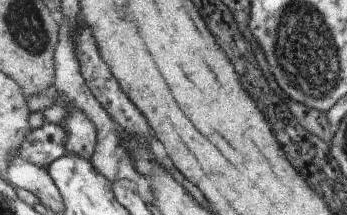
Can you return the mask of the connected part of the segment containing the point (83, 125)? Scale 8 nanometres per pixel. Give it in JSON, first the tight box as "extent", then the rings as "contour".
{"extent":[61,105,99,159],"contour":[[[65,105],[70,116],[66,116],[66,121],[61,127],[66,129],[68,135],[67,153],[78,153],[90,159],[96,152],[99,136],[95,124],[82,112]]]}

